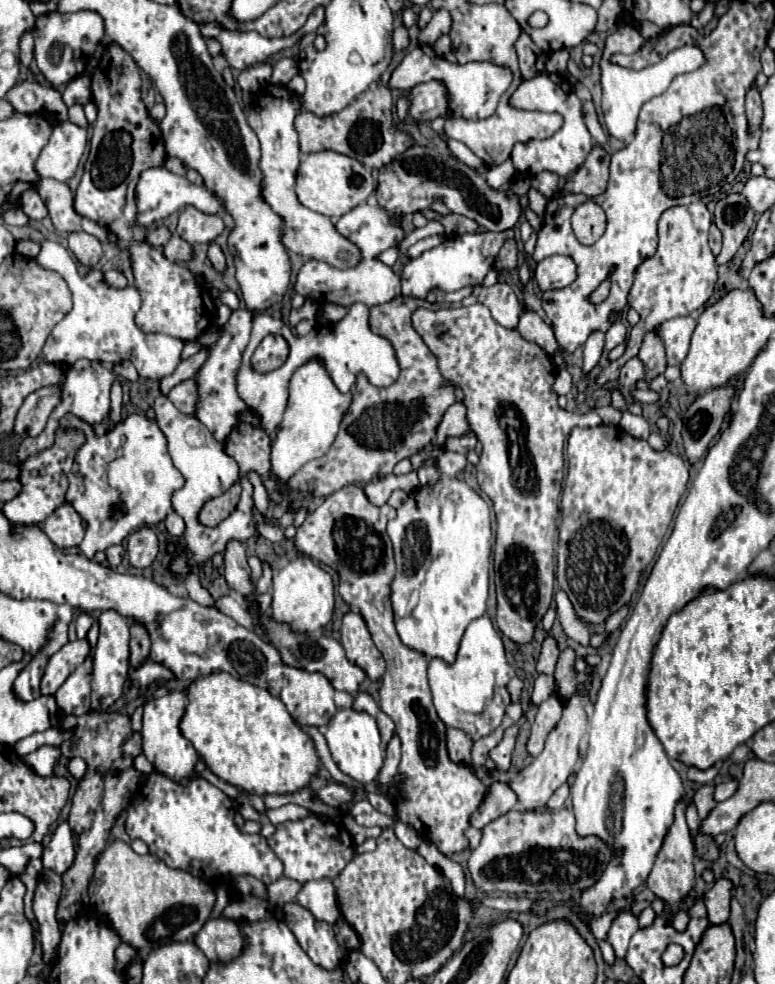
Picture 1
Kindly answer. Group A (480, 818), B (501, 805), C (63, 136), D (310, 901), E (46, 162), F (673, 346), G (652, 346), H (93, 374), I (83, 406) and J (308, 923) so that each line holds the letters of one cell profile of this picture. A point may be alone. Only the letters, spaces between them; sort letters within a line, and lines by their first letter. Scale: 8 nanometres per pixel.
A B
C E
D
F
G
H I
J

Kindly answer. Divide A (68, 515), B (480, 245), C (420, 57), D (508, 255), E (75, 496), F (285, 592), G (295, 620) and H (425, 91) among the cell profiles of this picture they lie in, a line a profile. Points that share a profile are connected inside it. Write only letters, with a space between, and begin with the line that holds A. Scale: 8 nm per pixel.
A
B
C
D
E
F G
H

